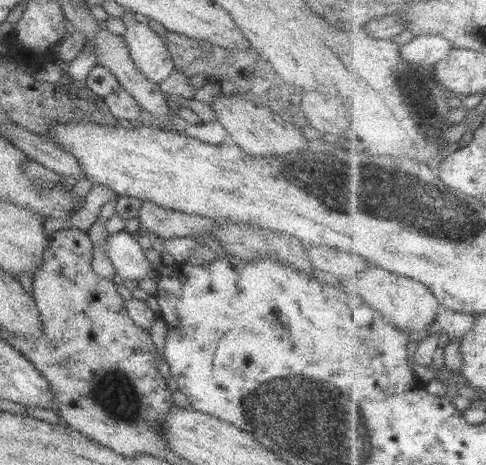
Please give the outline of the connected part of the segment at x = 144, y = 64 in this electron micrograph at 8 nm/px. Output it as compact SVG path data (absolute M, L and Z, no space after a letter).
M123 9L120 20L125 25L122 38L127 45L131 60L146 80L161 83L175 69L171 55L157 33L145 23L134 20L133 12Z

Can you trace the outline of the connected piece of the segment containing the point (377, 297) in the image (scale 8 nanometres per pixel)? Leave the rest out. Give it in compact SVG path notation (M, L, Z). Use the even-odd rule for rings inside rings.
M369 268L363 270L363 276L345 280L345 294L361 294L366 303L375 310L378 310L389 320L395 328L407 332L414 337L421 338L428 335L428 331L433 322L436 322L437 314L442 309L439 299L425 284L391 274L383 268Z

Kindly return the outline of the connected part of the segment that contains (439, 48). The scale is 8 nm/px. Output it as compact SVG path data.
M441 34L415 36L409 44L401 45L400 48L405 60L413 66L421 66L421 62L429 66L437 64L453 49L451 41Z

